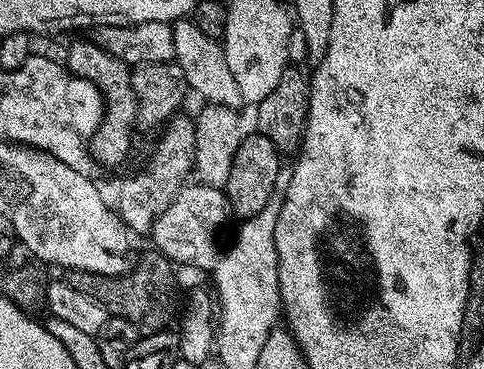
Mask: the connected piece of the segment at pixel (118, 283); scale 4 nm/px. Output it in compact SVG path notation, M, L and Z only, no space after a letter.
M160 253L152 254L143 256L141 260L138 258L125 275L96 275L86 271L71 271L68 272L67 281L75 289L95 297L95 301L108 309L110 316L131 321L131 325L135 325L138 332L163 331L174 322L175 312L179 307L177 279L173 276L174 264Z

